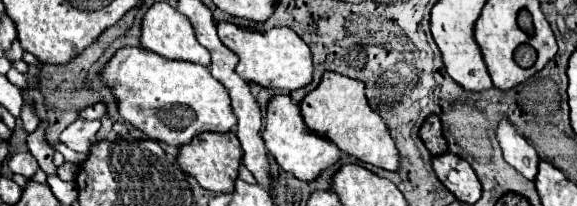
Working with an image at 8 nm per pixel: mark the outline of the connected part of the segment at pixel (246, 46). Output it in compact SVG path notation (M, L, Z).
M218 22L218 36L226 48L238 56L238 74L244 80L256 82L268 88L298 90L312 82L312 54L302 38L290 28L272 28L268 34L240 28L232 22Z

